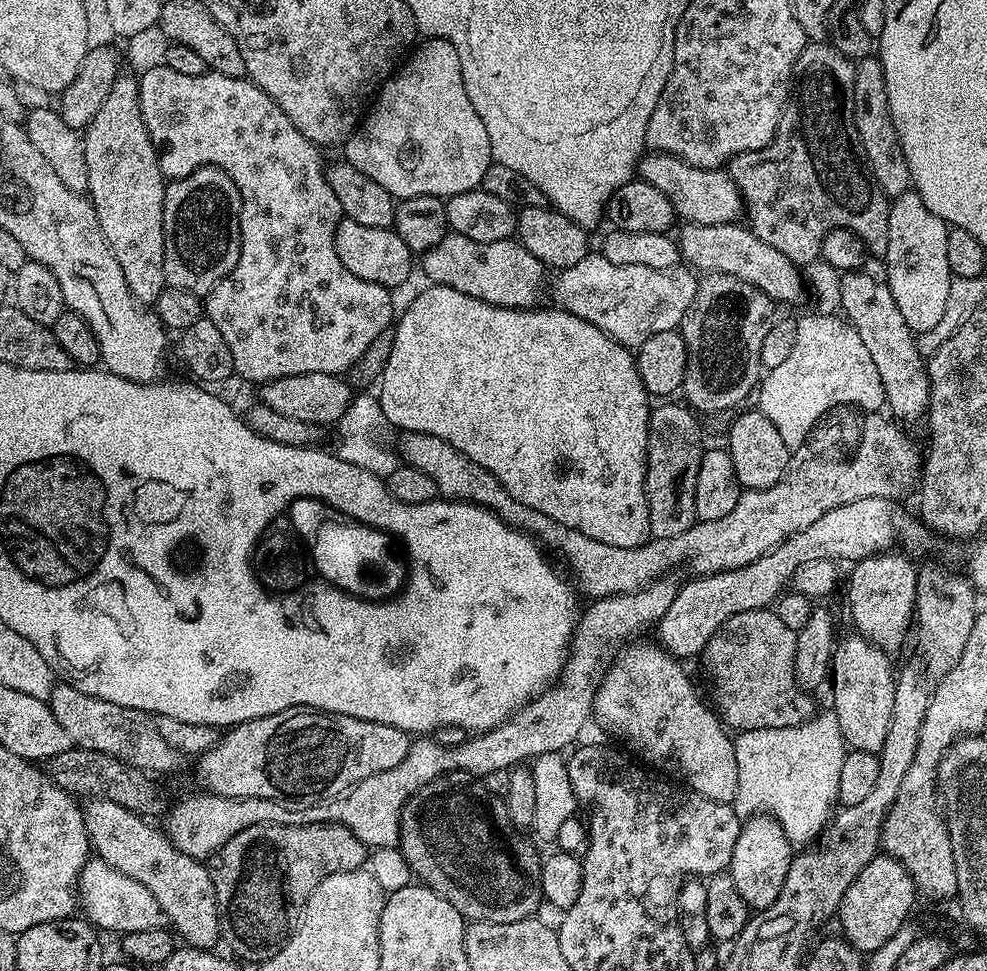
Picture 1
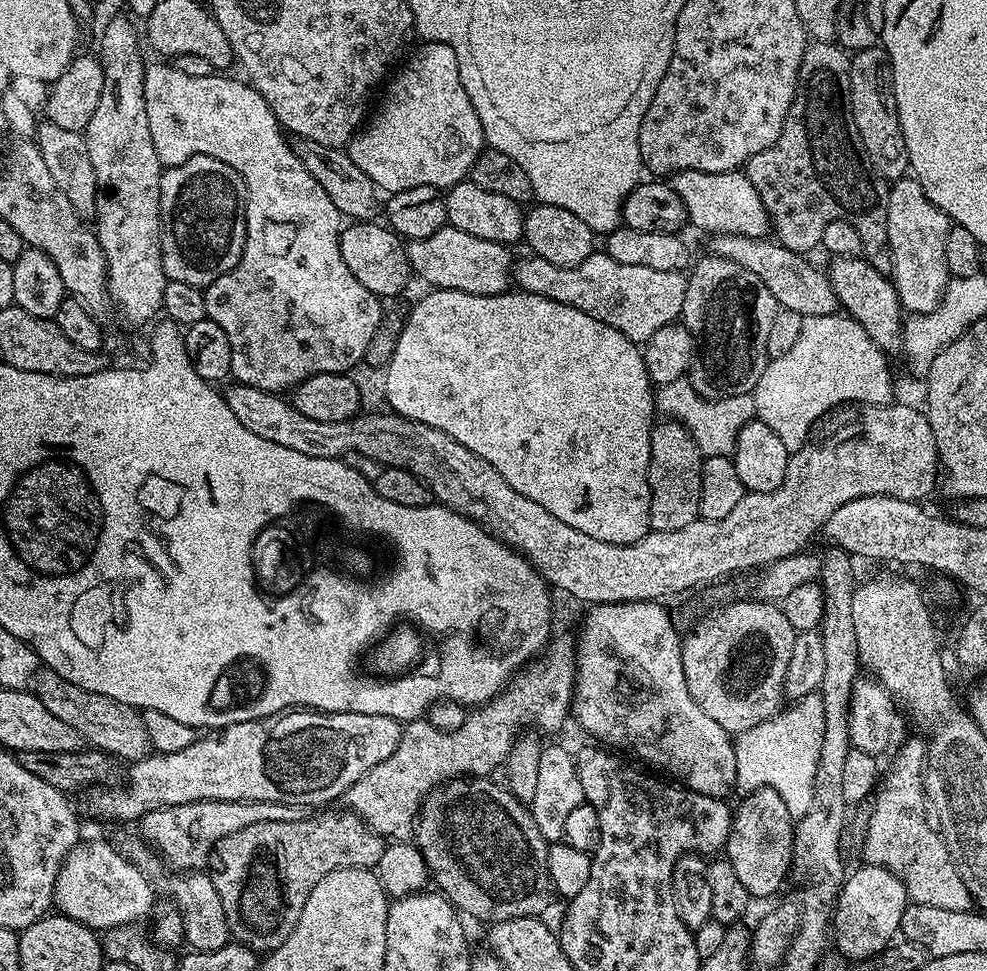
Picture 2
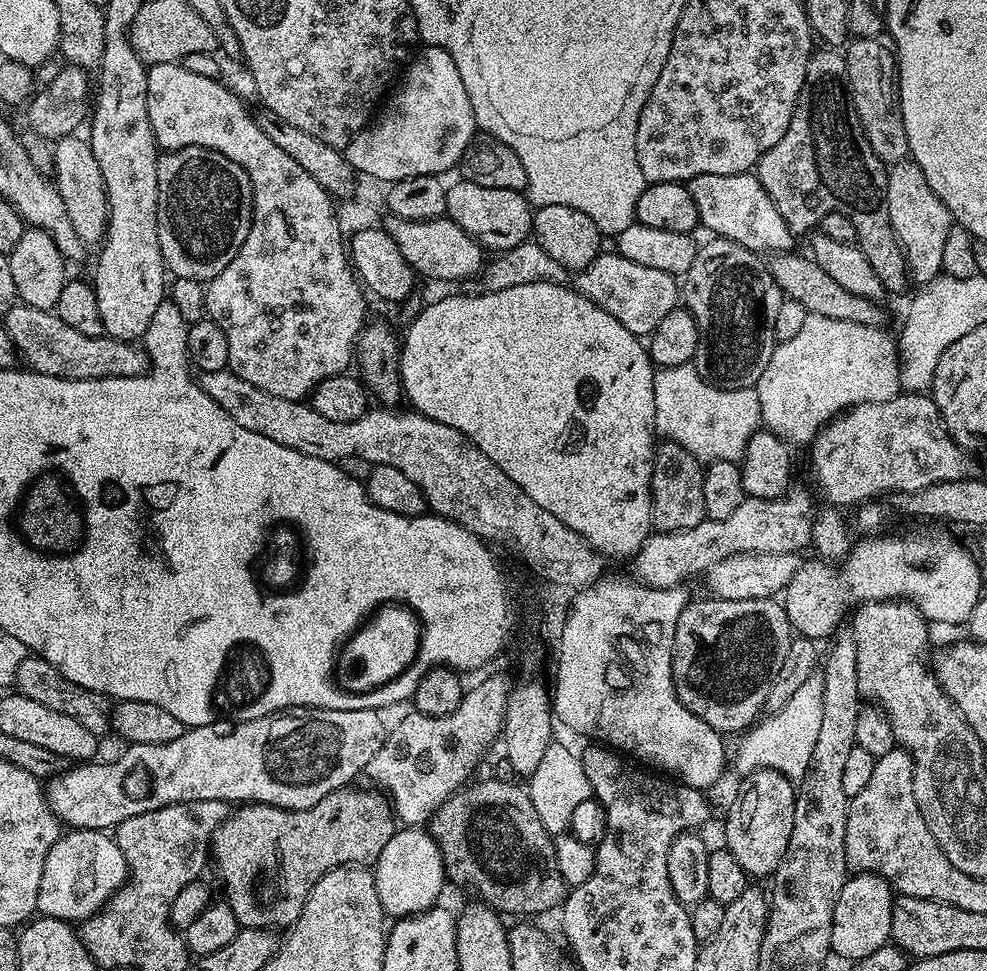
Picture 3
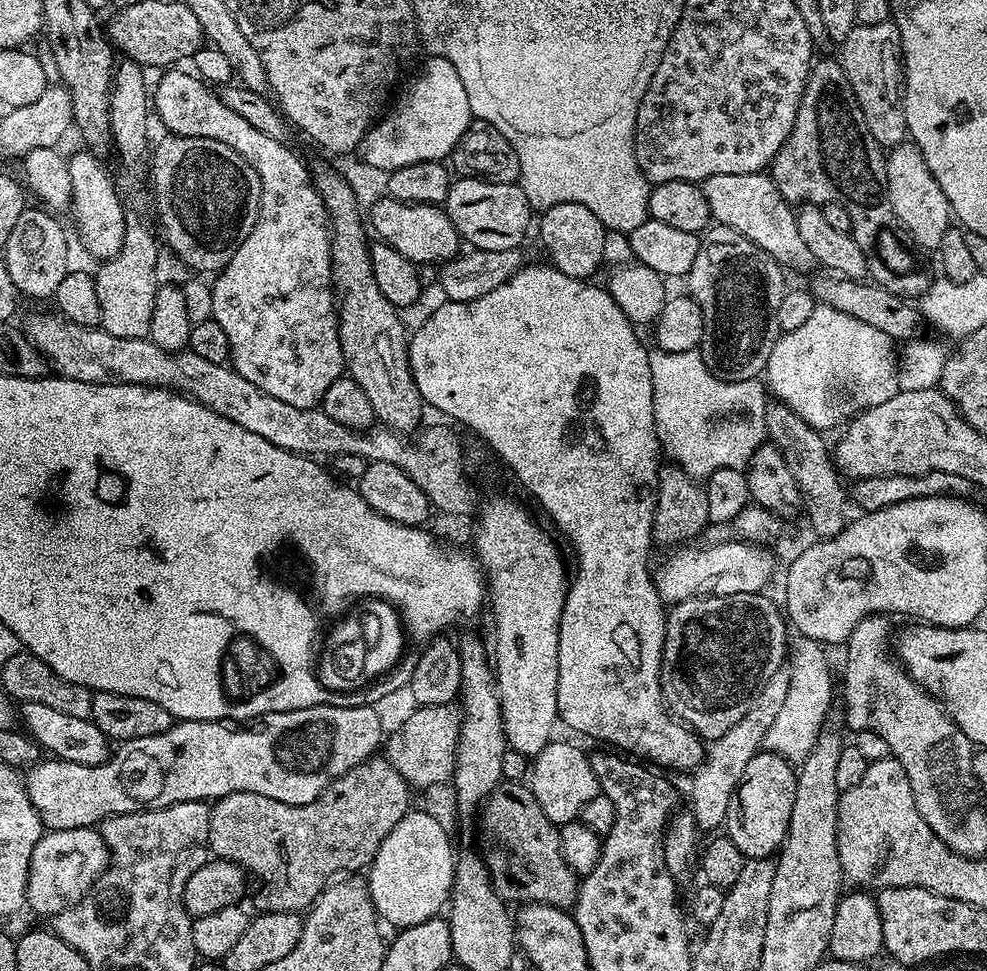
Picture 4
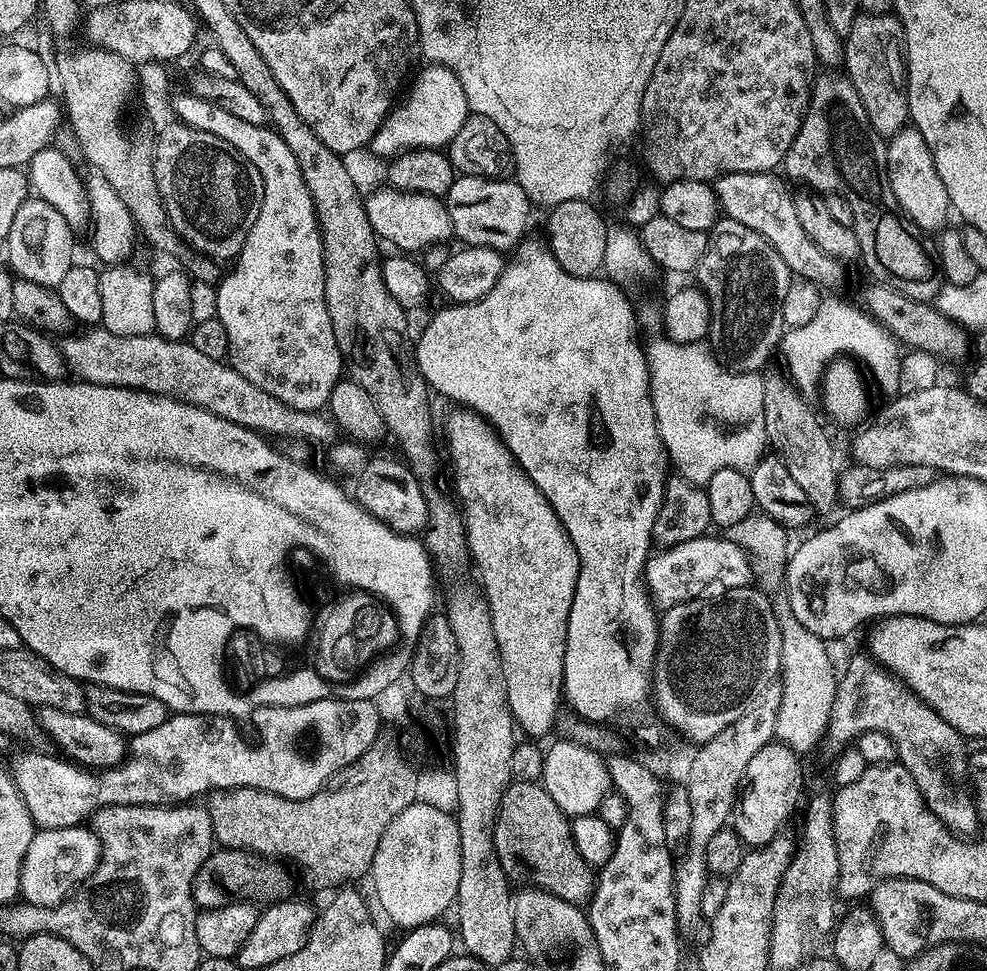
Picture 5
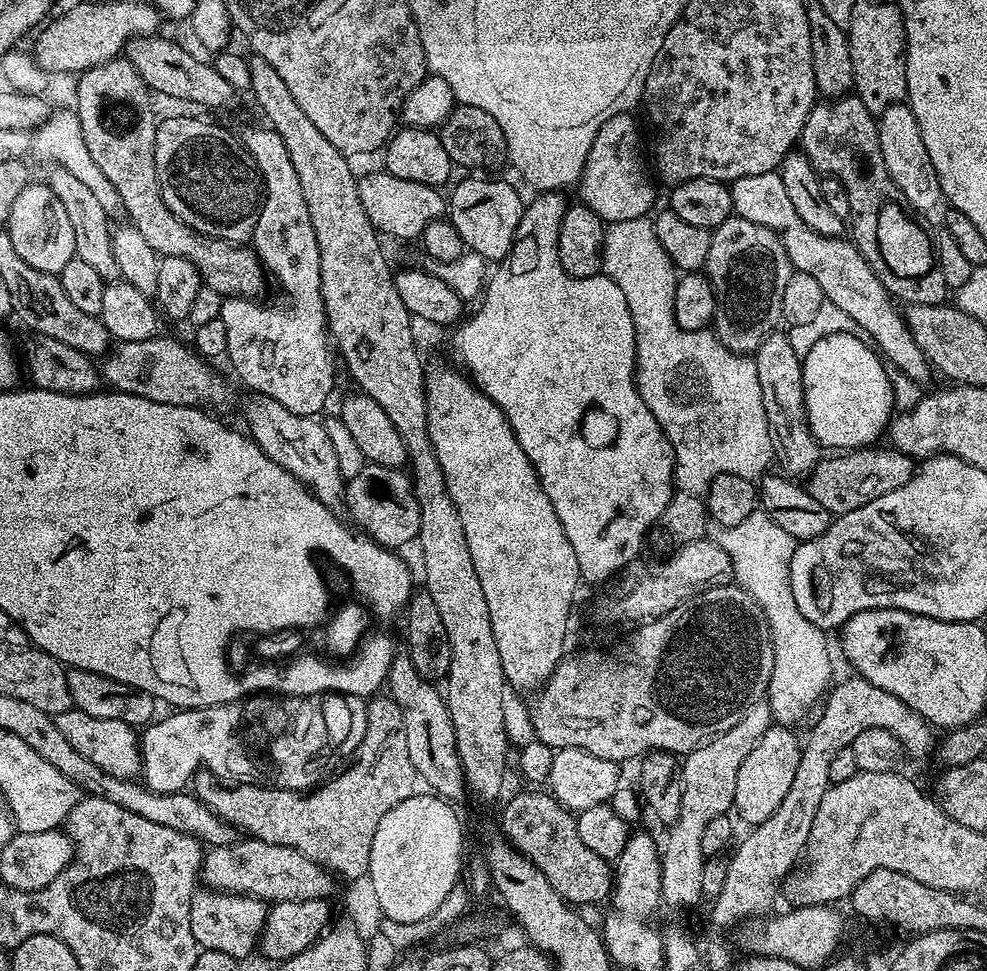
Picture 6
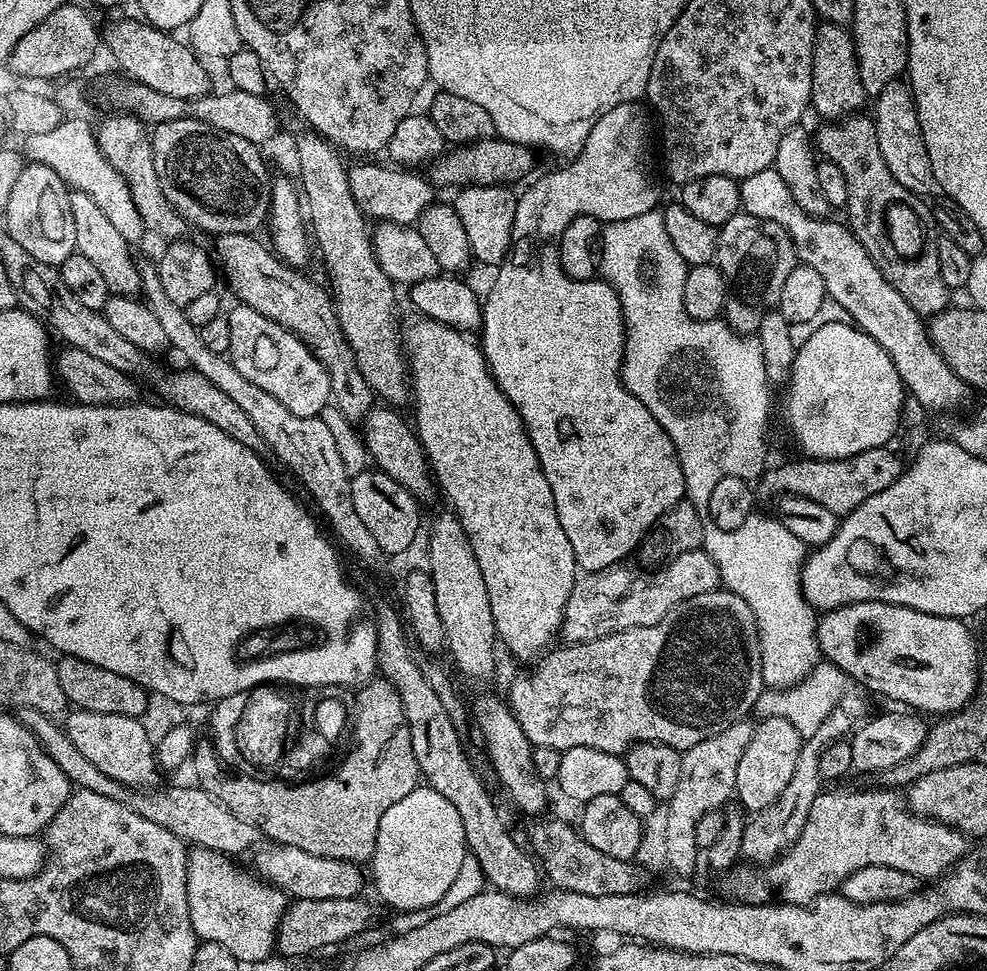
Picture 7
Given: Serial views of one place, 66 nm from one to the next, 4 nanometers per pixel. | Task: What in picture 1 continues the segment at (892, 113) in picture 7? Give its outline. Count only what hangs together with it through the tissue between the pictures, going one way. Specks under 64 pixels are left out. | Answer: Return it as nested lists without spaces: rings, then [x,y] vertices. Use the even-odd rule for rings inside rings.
[[[909,190],[891,201],[888,217],[890,218],[890,242],[886,246],[883,263],[888,263],[886,283],[890,294],[894,294],[894,302],[898,302],[898,310],[902,310],[902,318],[906,318],[906,326],[917,334],[934,330],[946,313],[947,299],[953,279],[950,262],[946,258],[946,238],[949,225],[942,218],[930,214],[926,210],[926,202],[914,190]]]

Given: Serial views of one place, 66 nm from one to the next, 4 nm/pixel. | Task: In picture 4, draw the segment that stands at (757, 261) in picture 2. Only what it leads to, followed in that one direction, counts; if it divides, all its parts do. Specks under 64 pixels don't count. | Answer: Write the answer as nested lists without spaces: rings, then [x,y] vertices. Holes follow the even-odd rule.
[[[822,274],[813,284],[810,284],[810,291],[817,301],[826,306],[830,306],[834,310],[842,310],[842,314],[850,314],[850,318],[858,318],[858,322],[866,322],[866,326],[874,326],[878,330],[882,330],[882,334],[886,334],[894,342],[908,342],[917,335],[916,332],[922,325],[922,316],[914,307],[911,308],[909,301],[902,296],[895,296],[890,290],[886,290],[880,284],[875,282],[861,282],[859,280],[845,280],[835,274]]]

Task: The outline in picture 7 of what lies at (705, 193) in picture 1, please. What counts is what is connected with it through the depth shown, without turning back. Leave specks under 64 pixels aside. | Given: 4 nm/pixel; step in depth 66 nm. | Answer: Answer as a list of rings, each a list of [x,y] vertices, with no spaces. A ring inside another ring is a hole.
[[[775,167],[762,170],[758,174],[750,174],[740,185],[740,207],[754,218],[766,218],[778,222],[790,234],[792,245],[796,248],[797,261],[814,270],[822,277],[828,291],[827,299],[833,304],[842,306],[845,317],[862,329],[886,354],[890,354],[890,362],[894,362],[894,370],[898,370],[898,378],[903,382],[907,395],[913,396],[924,409],[934,414],[939,408],[956,408],[970,395],[970,389],[964,384],[954,370],[938,354],[934,342],[928,337],[925,321],[886,282],[882,270],[874,266],[874,258],[866,254],[866,246],[858,242],[847,223],[840,224],[833,218],[821,218],[806,214],[798,202],[790,194],[786,182],[776,172]]]

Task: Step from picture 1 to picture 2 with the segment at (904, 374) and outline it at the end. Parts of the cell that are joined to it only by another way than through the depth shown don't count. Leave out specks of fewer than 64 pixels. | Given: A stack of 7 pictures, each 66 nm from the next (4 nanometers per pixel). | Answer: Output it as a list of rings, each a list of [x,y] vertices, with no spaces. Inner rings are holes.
[[[837,256],[831,263],[832,265],[826,268],[826,275],[839,307],[852,319],[858,321],[862,330],[870,334],[872,341],[885,354],[899,353],[902,348],[906,320],[902,315],[900,299],[891,279],[877,270],[873,264],[858,256]]]

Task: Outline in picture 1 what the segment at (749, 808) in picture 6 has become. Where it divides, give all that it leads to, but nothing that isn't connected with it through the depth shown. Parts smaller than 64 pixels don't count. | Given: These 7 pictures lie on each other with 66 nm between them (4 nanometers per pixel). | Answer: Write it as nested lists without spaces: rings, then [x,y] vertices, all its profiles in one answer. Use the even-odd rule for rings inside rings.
[[[752,814],[747,818],[749,820],[743,821],[738,834],[738,842],[734,842],[734,854],[727,866],[727,871],[734,878],[734,886],[738,886],[738,894],[742,894],[742,902],[746,902],[749,909],[759,910],[770,907],[774,898],[778,898],[778,894],[782,891],[782,882],[786,882],[786,874],[790,870],[794,849],[786,838],[782,826],[774,817],[767,814]]]

